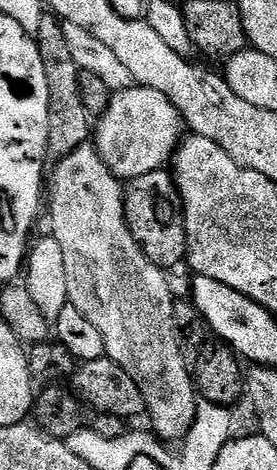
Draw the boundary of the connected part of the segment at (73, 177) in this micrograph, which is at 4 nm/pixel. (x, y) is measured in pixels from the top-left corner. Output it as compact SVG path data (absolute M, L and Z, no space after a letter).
M86 144L75 148L75 152L60 159L54 166L57 167L53 170L53 183L50 186L48 183L47 186L47 214L49 210L49 226L53 229L50 230L51 236L55 240L59 240L59 249L63 252L63 265L67 268L69 305L79 308L79 312L83 312L83 316L87 316L87 320L91 320L91 324L95 324L95 328L99 328L99 332L103 335L107 357L115 364L119 364L119 368L123 368L123 372L127 372L127 376L131 376L131 380L135 380L135 384L139 384L139 392L145 401L144 413L149 414L149 422L153 425L150 426L152 433L166 443L173 444L173 441L176 443L188 431L193 417L197 413L199 395L193 385L191 367L183 364L177 310L175 305L173 306L173 290L169 287L168 280L165 279L166 271L162 267L156 266L143 252L143 248L135 240L135 236L131 236L131 228L127 228L127 216L125 215L125 186L122 179L116 178L111 172L111 168L107 168L107 164L99 156L96 145Z

